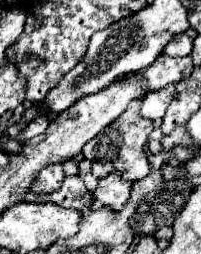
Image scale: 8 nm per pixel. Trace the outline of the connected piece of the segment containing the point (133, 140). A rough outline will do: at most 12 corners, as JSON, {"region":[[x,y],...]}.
{"region":[[140,99],[82,153],[92,175],[150,173],[144,145],[154,125]]}

